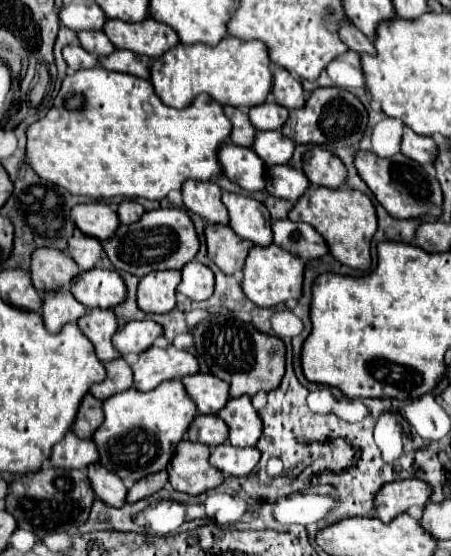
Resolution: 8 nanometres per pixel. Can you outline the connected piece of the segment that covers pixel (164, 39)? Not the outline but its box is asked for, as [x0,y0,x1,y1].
[103,17,179,59]

